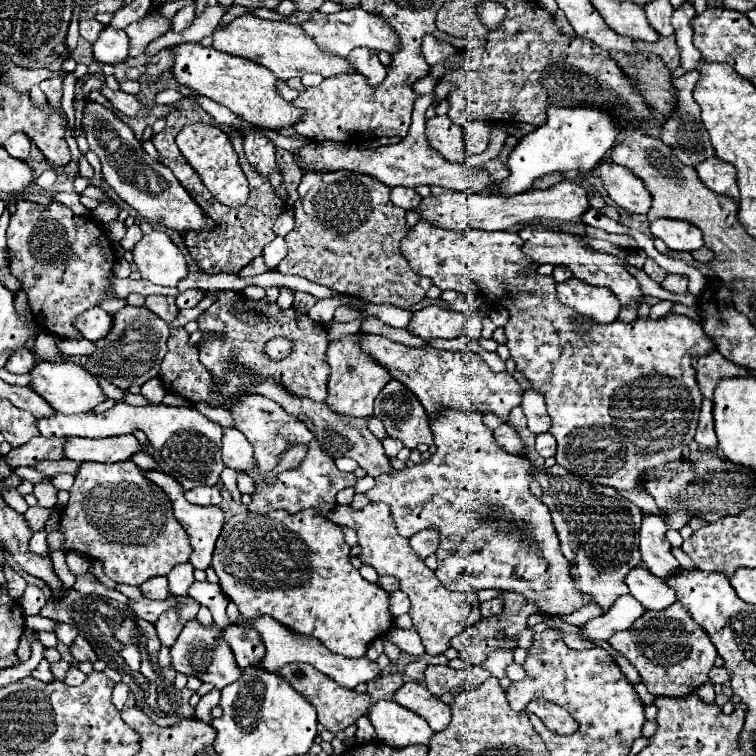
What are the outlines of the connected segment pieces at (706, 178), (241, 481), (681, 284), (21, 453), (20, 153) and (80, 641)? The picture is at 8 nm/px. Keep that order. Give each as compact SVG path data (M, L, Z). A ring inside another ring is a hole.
M717 156L707 158L695 166L701 182L717 194L725 194L733 200L739 200L739 186L735 180L735 168Z
M237 472L237 490L241 494L253 494L253 490L255 490L253 478L249 478L245 472Z
M667 274L661 286L663 286L665 290L669 290L669 292L675 292L675 294L685 294L685 290L687 290L687 276Z
M37 436L27 444L13 448L7 456L3 456L5 464L15 470L17 466L37 466L41 460L57 460L61 458L61 440L47 440Z
M15 132L15 134L3 144L3 148L9 152L9 156L13 156L13 158L17 158L17 160L27 160L29 148L31 148L31 140L29 140L25 134Z
M77 636L77 638L73 640L73 644L71 644L69 652L71 652L71 656L73 656L75 660L79 660L79 662L85 662L85 660L95 662L95 660L97 660L97 654L93 652L91 644L89 644L83 636Z

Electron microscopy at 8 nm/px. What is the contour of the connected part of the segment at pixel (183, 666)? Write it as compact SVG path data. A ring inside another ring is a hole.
M197 618L189 620L181 630L177 642L171 648L171 668L175 672L183 672L187 676L195 676L201 682L211 682L217 690L235 682L241 676L241 668L237 666L231 648L223 640L223 630L217 624L203 626Z

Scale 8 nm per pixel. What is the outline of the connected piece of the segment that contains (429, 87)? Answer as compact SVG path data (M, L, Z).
M425 76L425 78L421 78L421 80L417 80L417 82L413 84L413 89L419 95L423 95L433 92L435 86L437 86L437 82L433 80L433 76Z

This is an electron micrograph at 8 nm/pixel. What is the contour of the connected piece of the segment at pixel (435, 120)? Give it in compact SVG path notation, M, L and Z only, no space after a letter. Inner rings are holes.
M447 116L427 118L427 140L447 162L465 162L469 156L463 144L463 128L457 128Z

